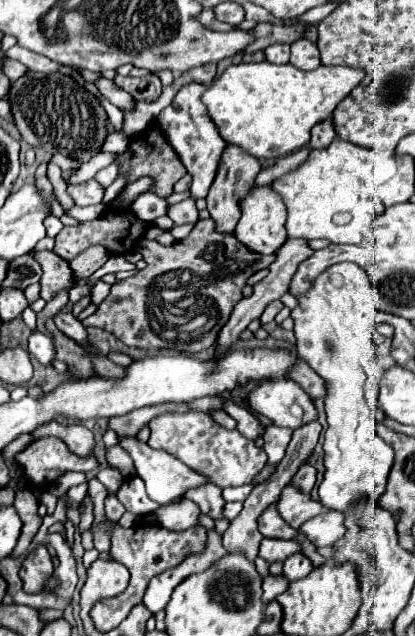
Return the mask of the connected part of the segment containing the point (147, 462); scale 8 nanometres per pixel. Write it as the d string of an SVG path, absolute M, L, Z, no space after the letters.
M122 438L120 440L120 446L132 456L134 466L136 466L136 474L144 480L148 496L154 502L158 502L160 506L166 506L166 504L170 504L170 502L174 502L178 498L184 498L184 494L190 488L198 488L198 486L204 486L204 484L210 482L206 476L200 476L198 472L194 472L192 468L188 468L186 464L182 464L172 454L160 452L160 450L154 450L154 448L148 448L148 444L138 442L136 438Z

